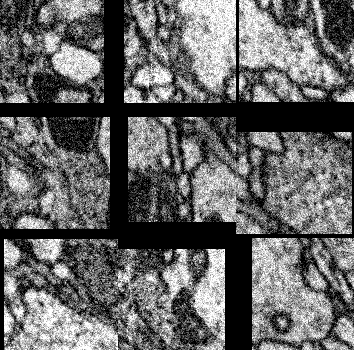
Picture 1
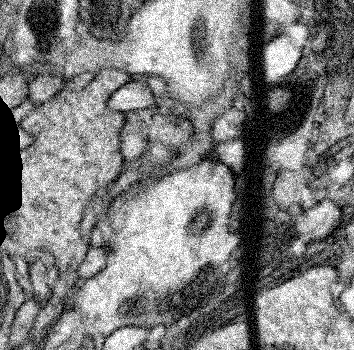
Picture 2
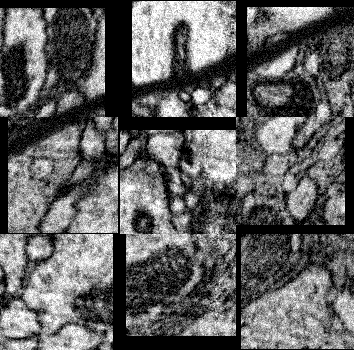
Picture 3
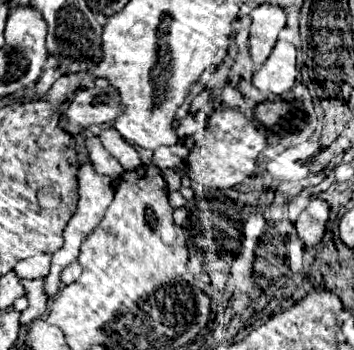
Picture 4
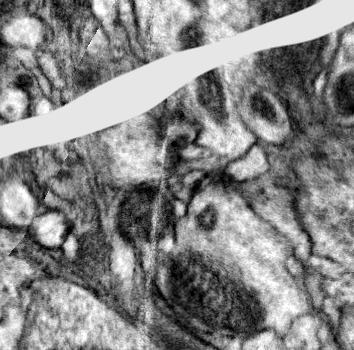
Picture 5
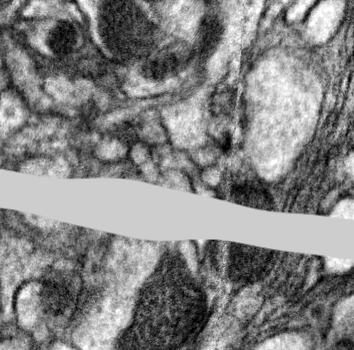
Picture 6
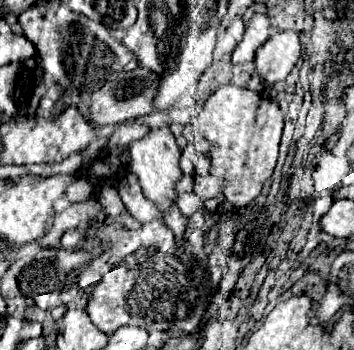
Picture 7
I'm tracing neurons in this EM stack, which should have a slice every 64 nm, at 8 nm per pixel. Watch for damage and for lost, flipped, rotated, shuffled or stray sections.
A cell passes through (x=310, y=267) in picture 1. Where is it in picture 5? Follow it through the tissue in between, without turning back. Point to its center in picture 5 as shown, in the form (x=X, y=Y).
(x=294, y=266)

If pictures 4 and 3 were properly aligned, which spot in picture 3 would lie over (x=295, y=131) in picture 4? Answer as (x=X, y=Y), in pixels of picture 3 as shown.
(x=298, y=113)

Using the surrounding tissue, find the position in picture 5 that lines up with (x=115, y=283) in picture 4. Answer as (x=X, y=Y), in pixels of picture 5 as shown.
(x=255, y=274)

